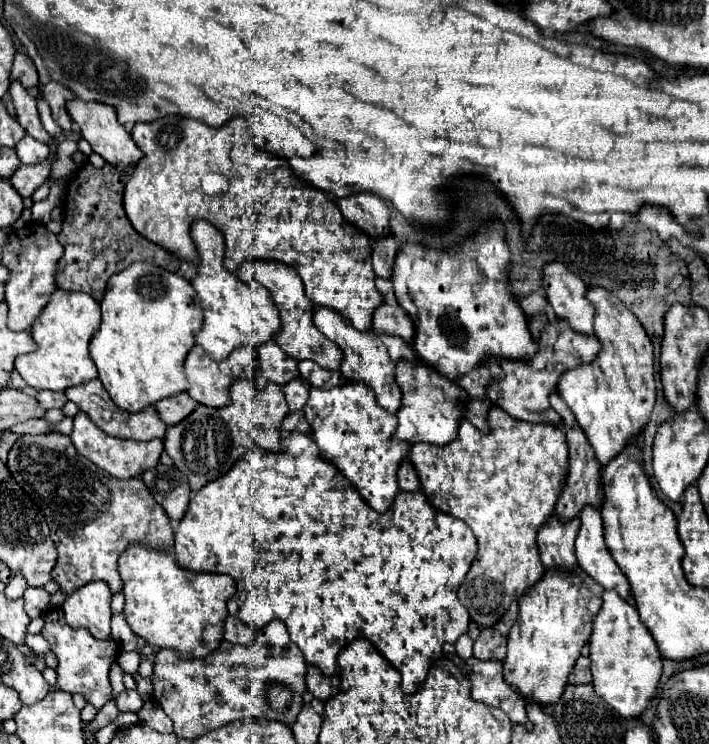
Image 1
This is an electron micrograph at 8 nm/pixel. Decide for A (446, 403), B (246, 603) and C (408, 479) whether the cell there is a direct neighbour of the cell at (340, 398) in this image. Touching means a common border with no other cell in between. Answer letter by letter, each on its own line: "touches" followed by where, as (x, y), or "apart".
A: touches (395, 432)
B: touches (350, 481)
C: touches (397, 472)

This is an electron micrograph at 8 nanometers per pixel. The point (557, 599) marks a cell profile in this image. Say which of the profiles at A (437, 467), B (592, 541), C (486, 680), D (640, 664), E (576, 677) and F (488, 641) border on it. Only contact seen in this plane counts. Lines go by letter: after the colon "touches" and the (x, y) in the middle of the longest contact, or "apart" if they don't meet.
A: touches (532, 585)
B: touches (591, 578)
C: touches (510, 685)
D: touches (594, 617)
E: touches (573, 667)
F: touches (505, 648)

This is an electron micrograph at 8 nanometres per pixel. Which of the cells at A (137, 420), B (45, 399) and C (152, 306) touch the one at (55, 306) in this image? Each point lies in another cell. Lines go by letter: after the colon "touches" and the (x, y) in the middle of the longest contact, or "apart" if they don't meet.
A: touches (81, 383)
B: touches (50, 390)
C: touches (91, 339)

